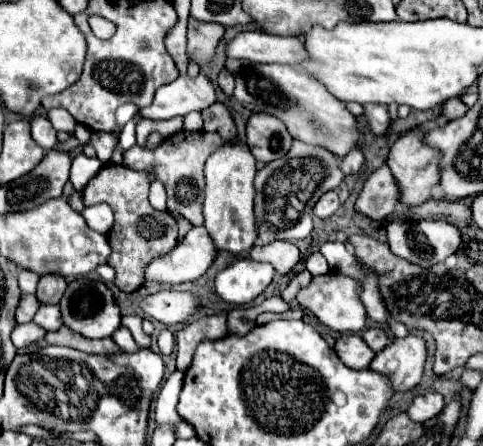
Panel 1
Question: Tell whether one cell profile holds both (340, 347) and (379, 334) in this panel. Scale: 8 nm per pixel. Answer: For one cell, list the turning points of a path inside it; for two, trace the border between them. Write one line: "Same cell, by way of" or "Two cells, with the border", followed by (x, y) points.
Two cells, with the border (360, 333), (365, 344), (376, 353)

